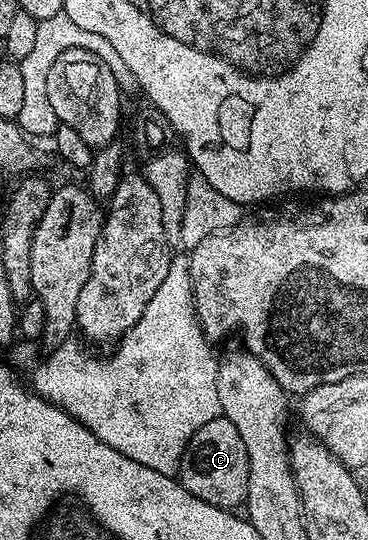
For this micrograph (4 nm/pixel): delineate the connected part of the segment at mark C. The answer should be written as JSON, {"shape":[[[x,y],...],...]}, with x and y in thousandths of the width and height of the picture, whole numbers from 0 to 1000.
{"shape":[[[592,772],[563,780],[552,794],[533,798],[503,826],[478,885],[530,920],[568,928],[573,935],[614,943],[644,943],[671,920],[671,831],[660,826],[660,809],[628,780]]]}

